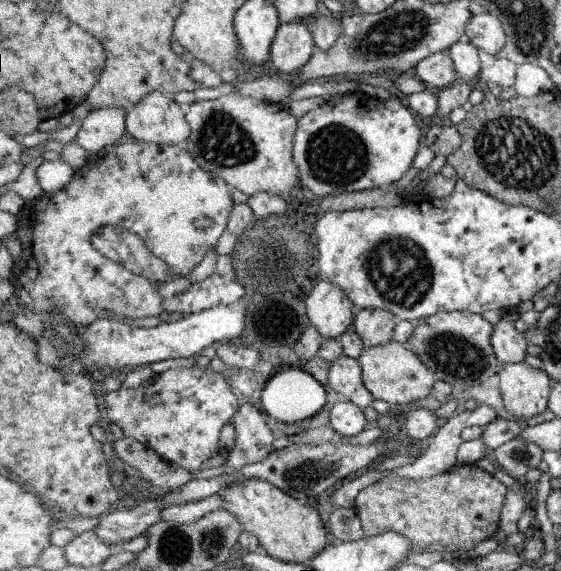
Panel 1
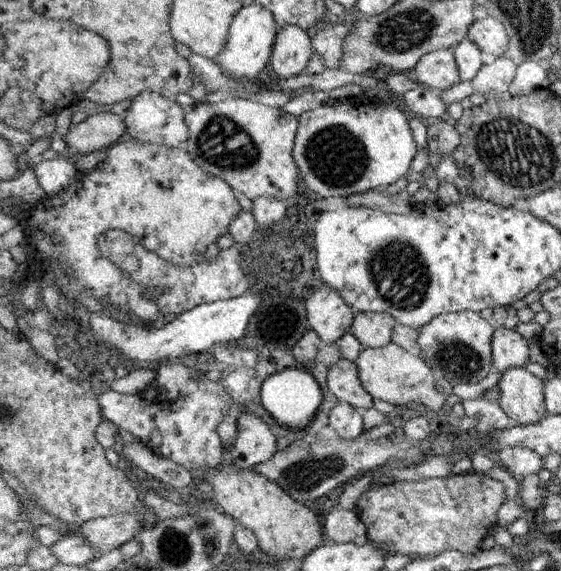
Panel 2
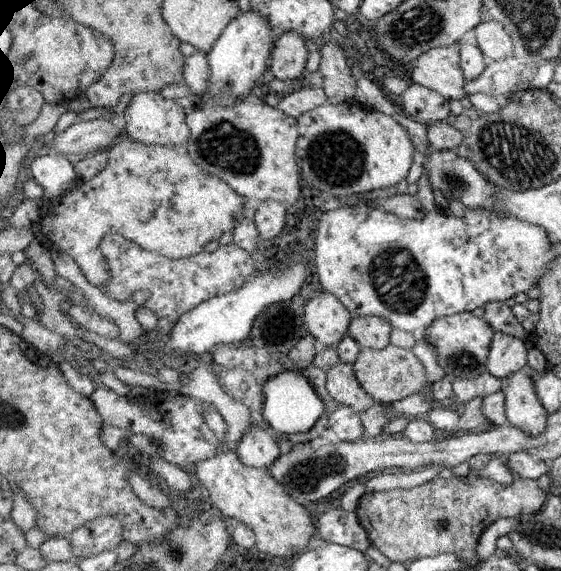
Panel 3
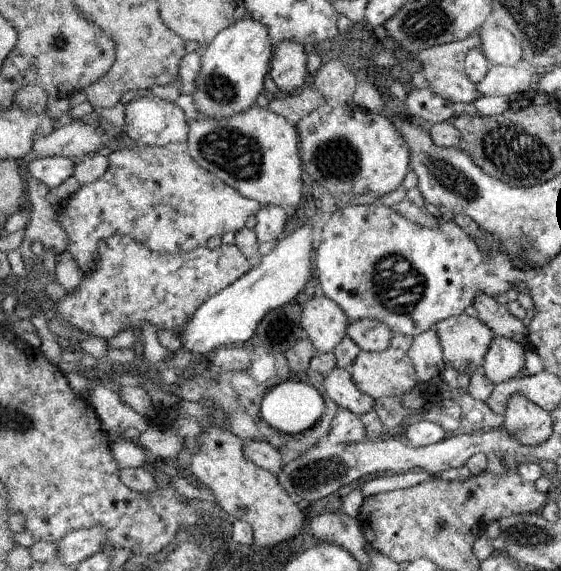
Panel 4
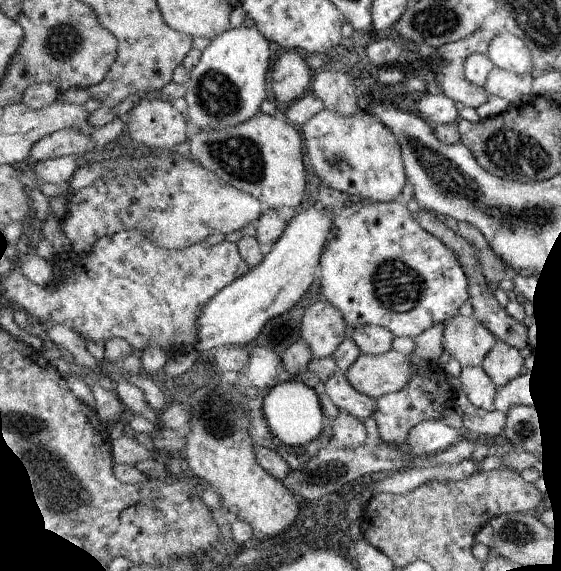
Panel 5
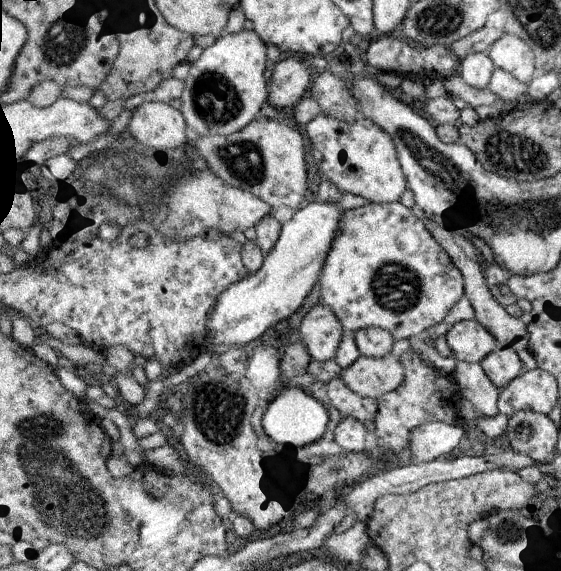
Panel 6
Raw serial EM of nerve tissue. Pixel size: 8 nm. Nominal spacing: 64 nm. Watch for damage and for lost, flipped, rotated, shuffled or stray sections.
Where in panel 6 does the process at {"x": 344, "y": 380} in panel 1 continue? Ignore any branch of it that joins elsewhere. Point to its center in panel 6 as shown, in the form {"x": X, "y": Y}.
{"x": 364, "y": 409}

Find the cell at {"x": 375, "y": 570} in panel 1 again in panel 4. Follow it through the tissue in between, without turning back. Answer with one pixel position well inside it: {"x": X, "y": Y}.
{"x": 325, "y": 568}

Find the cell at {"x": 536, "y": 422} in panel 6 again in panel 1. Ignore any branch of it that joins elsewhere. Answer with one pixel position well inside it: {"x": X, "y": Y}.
{"x": 525, "y": 389}

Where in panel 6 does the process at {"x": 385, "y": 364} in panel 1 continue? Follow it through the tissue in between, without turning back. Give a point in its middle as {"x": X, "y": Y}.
{"x": 375, "y": 377}

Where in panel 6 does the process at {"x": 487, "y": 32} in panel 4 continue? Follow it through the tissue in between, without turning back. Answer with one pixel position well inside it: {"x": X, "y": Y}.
{"x": 509, "y": 52}

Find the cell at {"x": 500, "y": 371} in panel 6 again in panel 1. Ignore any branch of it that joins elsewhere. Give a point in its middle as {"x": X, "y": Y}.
{"x": 511, "y": 346}

